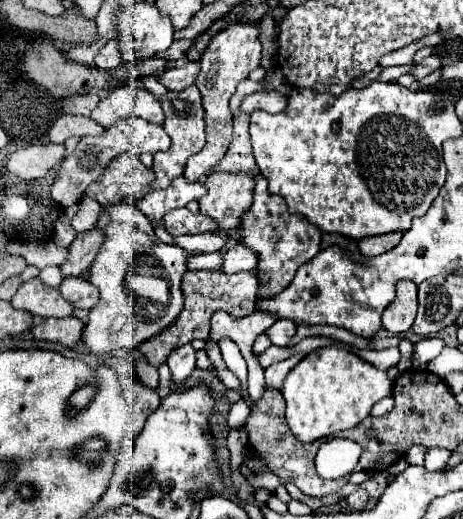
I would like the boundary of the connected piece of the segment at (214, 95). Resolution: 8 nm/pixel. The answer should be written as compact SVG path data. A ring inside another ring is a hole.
M237 22L217 32L209 42L209 46L205 48L205 52L201 54L201 60L199 60L201 72L195 86L203 96L207 144L199 154L187 160L183 176L189 182L201 182L207 174L213 172L213 166L217 166L217 162L225 156L225 150L229 148L232 140L233 130L233 114L229 110L229 98L235 94L237 84L245 80L253 68L259 66L259 60L261 60L261 42L259 42L259 26L255 22L243 22L243 24Z

